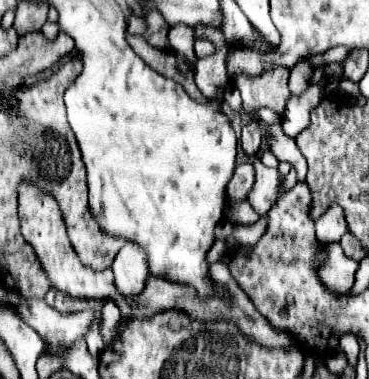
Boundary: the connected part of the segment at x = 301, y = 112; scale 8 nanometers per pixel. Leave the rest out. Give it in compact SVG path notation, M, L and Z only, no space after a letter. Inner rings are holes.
M324 76L307 93L303 93L301 97L293 95L291 101L287 101L287 109L282 116L281 124L285 133L291 138L295 138L299 131L310 125L310 112L317 103L320 103L323 96L319 96L319 91L323 91L328 83L329 80Z

